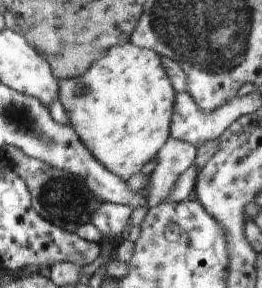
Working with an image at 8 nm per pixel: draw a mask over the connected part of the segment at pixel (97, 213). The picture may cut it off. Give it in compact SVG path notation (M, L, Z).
M101 202L91 214L90 223L99 229L103 240L112 243L119 235L127 234L123 229L126 225L130 225L129 217L133 210L128 205Z

